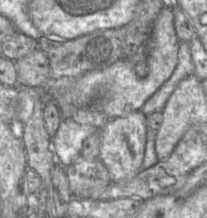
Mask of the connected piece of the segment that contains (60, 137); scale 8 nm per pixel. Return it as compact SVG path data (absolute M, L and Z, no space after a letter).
M62 118L57 132L52 137L52 151L58 164L69 166L81 155L84 140L97 129L90 125L79 124L71 119Z

